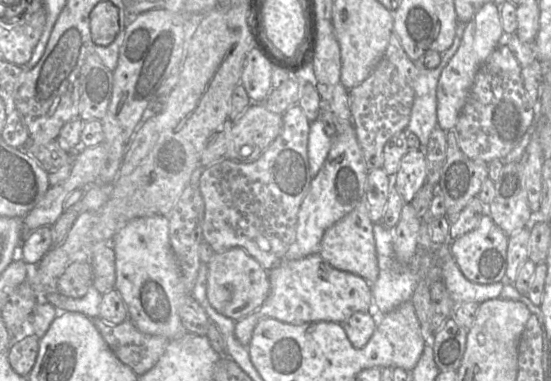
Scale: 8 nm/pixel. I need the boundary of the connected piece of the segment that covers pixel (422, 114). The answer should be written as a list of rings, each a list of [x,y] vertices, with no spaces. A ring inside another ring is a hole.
[[[458,22],[456,36],[452,45],[441,54],[441,62],[436,68],[425,67],[423,61],[414,61],[417,77],[413,81],[415,92],[410,120],[405,130],[417,135],[421,145],[428,144],[432,130],[438,125],[437,120],[437,85],[443,69],[456,53],[466,24]]]

